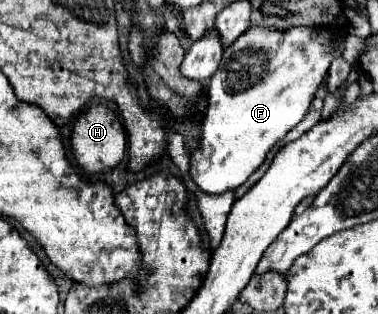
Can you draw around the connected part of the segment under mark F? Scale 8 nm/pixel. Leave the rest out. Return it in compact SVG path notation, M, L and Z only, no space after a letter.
M250 27L228 49L224 49L218 71L208 81L208 109L198 137L198 149L190 153L190 179L202 193L220 195L234 191L262 165L270 147L296 127L310 109L314 93L324 83L332 59L340 57L344 41L338 41L328 27L292 27L292 31L274 31Z

